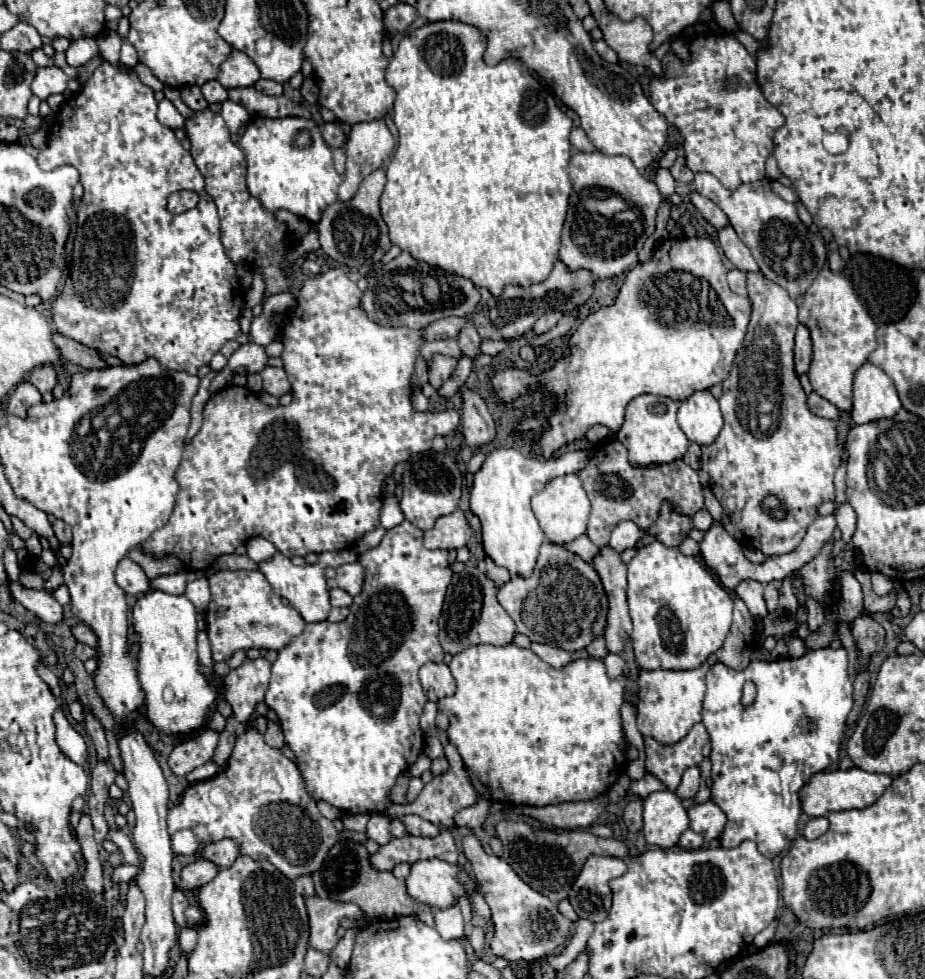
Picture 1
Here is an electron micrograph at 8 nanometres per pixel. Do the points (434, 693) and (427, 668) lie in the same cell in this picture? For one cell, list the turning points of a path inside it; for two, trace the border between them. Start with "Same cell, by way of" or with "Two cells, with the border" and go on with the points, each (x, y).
Same cell, by way of (435, 685)

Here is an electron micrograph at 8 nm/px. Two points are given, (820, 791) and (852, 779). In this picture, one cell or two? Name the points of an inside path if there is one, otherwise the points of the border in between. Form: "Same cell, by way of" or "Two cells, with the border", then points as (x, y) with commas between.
Same cell, by way of (838, 786)

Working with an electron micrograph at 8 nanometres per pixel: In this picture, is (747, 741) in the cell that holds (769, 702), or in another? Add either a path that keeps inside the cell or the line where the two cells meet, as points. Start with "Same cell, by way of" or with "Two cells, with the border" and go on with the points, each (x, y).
Same cell, by way of (766, 725)

